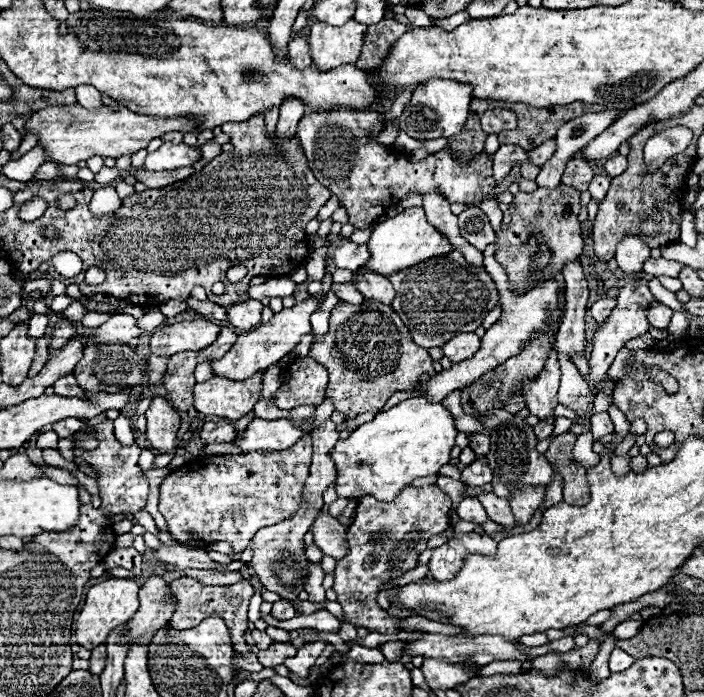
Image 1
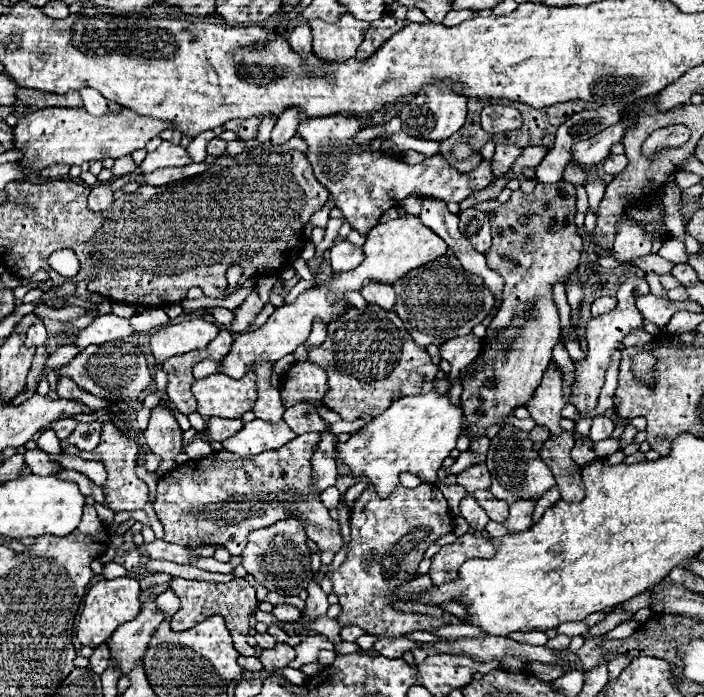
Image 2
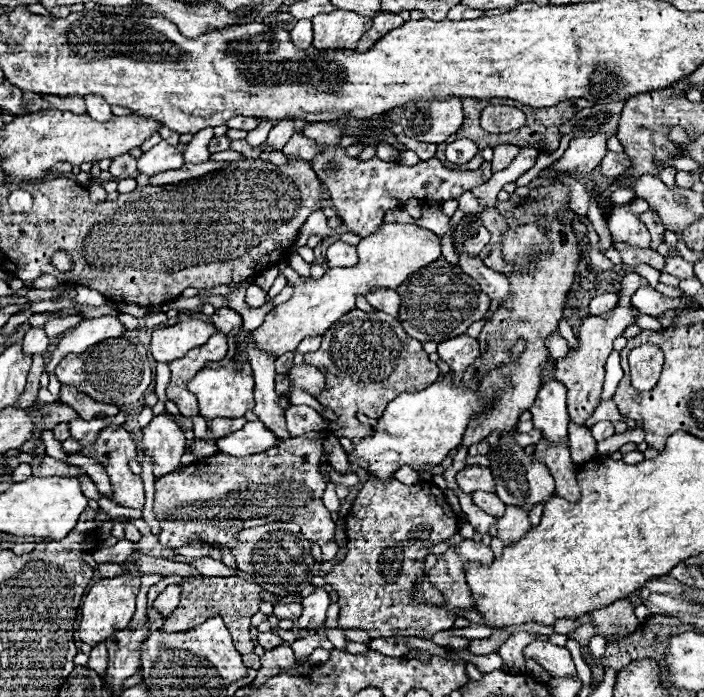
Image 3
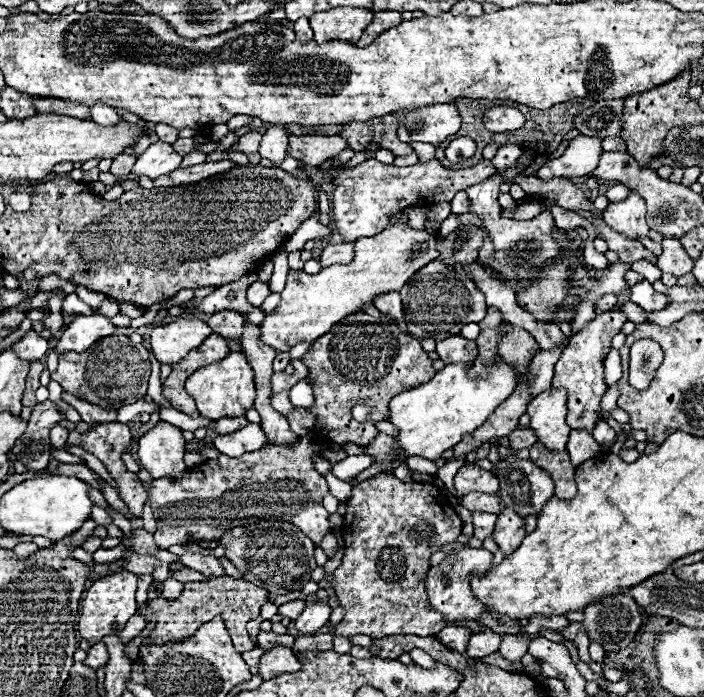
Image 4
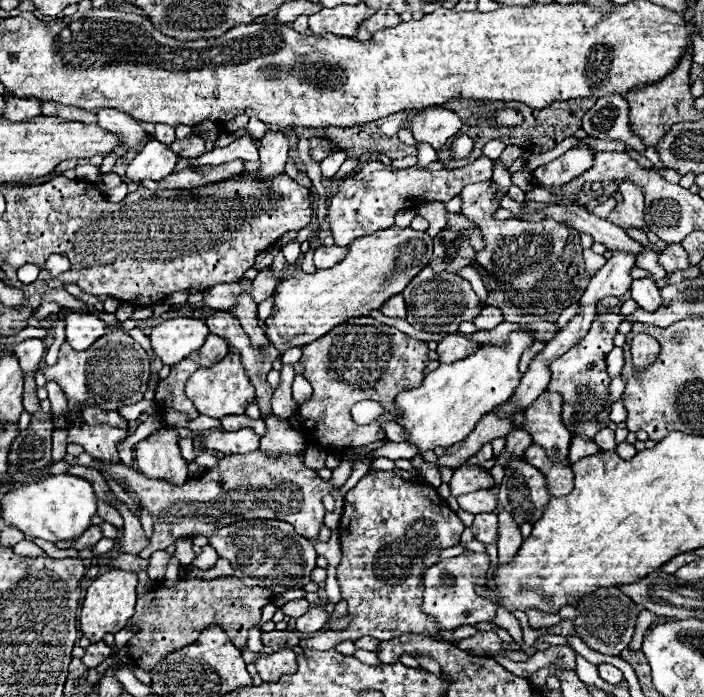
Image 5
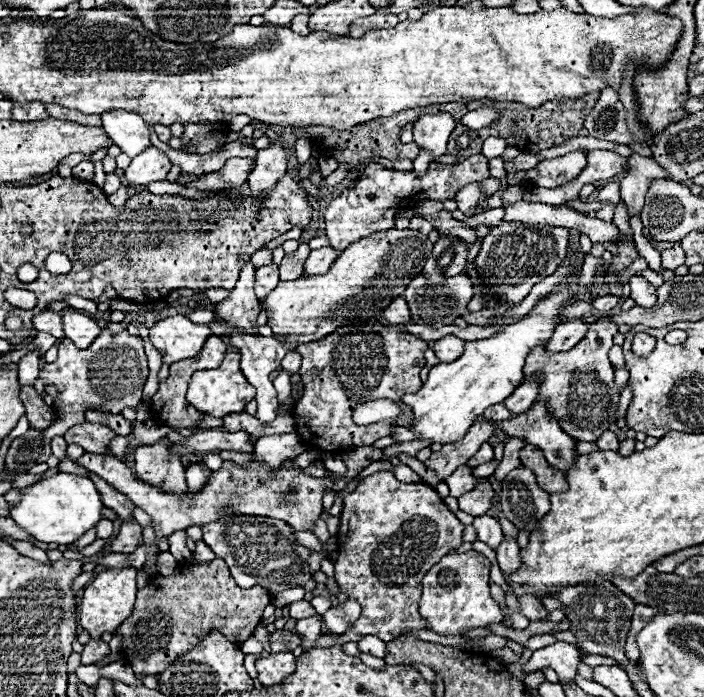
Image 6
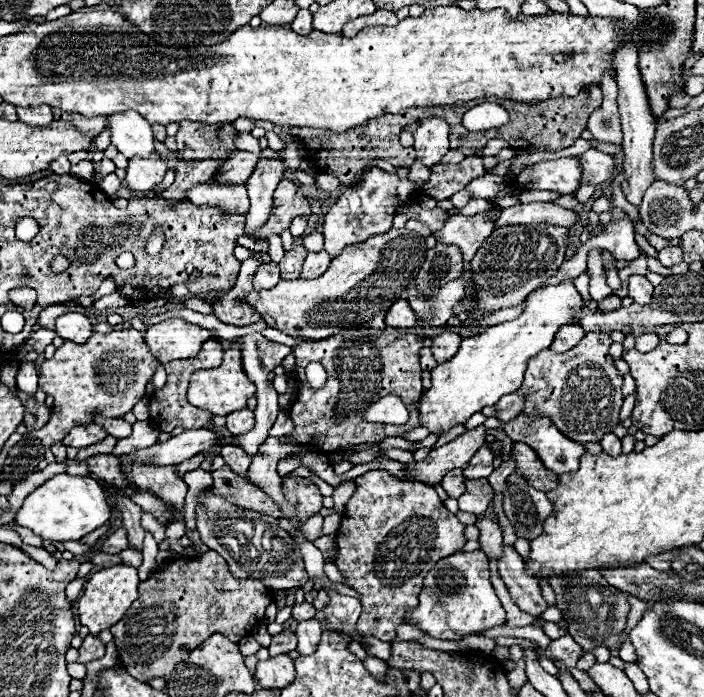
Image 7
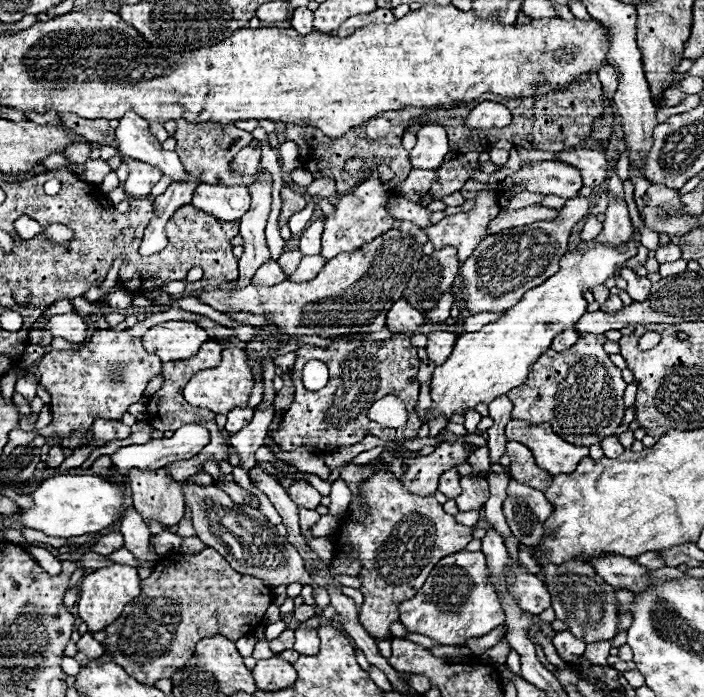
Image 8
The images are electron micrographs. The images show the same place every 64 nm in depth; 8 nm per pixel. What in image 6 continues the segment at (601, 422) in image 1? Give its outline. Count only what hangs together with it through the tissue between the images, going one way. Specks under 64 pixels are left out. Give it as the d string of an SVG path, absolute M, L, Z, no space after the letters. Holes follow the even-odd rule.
M604 432L598 440L596 440L596 446L600 448L600 450L618 450L618 438L616 438L616 434L614 432Z

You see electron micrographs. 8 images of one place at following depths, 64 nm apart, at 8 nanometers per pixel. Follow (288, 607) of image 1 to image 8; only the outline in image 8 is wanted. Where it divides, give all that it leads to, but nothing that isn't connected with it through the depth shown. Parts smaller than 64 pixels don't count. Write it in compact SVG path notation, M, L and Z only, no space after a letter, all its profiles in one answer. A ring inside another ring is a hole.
M302 604L302 606L296 606L296 608L294 608L294 618L296 618L298 622L306 622L306 620L310 620L312 616L316 616L314 606Z

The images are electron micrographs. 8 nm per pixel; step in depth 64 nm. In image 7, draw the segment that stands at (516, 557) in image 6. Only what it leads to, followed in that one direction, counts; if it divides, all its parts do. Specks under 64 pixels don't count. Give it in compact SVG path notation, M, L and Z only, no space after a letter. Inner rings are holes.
M514 546L502 548L502 556L498 560L498 572L504 584L508 586L514 604L530 616L542 616L542 612L548 608L546 600L540 594L538 580L524 574L524 560Z

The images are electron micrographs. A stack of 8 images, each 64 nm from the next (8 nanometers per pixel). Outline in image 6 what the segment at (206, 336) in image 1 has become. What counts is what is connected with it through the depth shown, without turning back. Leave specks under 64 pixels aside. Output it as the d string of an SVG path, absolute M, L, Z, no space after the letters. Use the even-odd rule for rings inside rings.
M170 316L150 328L150 342L160 352L164 364L192 358L212 336L206 324L196 324L186 316Z

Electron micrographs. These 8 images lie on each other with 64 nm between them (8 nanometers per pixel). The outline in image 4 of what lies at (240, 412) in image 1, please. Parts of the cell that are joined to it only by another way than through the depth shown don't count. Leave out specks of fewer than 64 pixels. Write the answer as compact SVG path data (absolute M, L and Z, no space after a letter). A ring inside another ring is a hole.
M232 352L224 360L196 370L186 380L186 390L196 400L196 406L202 416L206 416L210 420L218 420L224 416L234 418L234 416L244 416L246 410L250 410L254 406L256 388L254 388L252 378L254 378L254 372L252 372L246 356L242 352Z

